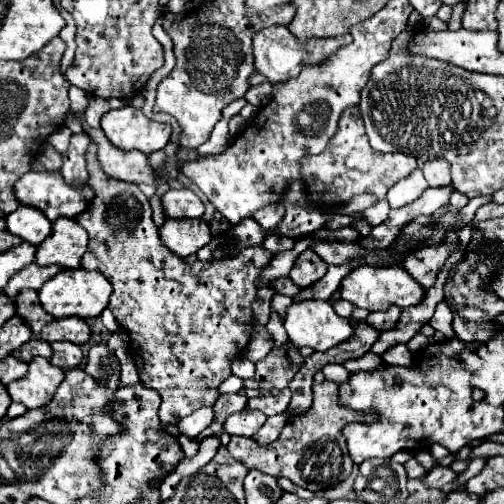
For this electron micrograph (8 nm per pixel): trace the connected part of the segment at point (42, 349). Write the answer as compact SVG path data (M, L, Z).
M32 338L28 344L24 344L22 348L18 348L16 352L12 352L12 356L20 358L20 360L24 360L24 362L30 362L30 360L36 358L36 356L42 356L42 358L48 360L48 358L52 356L52 348L50 348L48 342L38 340L38 338Z

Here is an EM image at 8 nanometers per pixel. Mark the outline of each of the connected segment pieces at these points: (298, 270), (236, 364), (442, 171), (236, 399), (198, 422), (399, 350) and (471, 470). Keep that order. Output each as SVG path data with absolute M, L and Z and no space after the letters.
M302 252L295 260L289 273L291 280L304 289L320 280L326 274L326 262L316 252Z
M238 356L238 358L232 362L232 374L238 376L238 378L254 378L254 372L256 372L254 362L250 362L250 360L244 358L244 356Z
M434 158L434 160L426 162L422 166L422 170L424 170L424 178L426 178L428 186L432 186L432 188L442 188L442 186L452 184L452 180L450 180L450 168L448 168L446 160Z
M222 394L220 400L214 404L214 410L216 410L216 418L220 416L230 416L234 412L240 412L244 406L246 406L246 396L240 396L240 394Z
M200 408L200 410L192 412L190 416L186 416L184 420L180 420L180 424L176 424L176 426L180 428L180 432L182 432L184 436L194 438L194 436L198 436L204 428L208 428L212 420L214 420L212 408Z
M394 344L394 346L390 346L380 358L386 364L400 364L400 366L406 366L406 364L412 364L414 362L412 352L408 350L406 344Z
M474 458L474 460L470 462L470 466L466 468L466 472L462 472L462 474L460 474L460 480L462 480L462 484L464 484L466 480L470 480L472 476L476 476L476 474L482 470L484 462L486 462L486 458Z

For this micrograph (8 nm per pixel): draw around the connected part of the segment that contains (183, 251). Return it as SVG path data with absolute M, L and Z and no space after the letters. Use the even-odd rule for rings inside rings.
M184 218L184 220L166 220L164 226L160 228L160 240L170 252L184 258L196 254L202 246L206 246L212 240L212 236L204 220Z

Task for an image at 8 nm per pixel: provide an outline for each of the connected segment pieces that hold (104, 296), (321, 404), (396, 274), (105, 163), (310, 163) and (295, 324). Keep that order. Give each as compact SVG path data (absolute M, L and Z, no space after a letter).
M82 268L76 270L62 270L58 272L44 288L40 288L40 304L42 308L52 314L54 318L66 318L66 316L80 316L80 318L96 318L102 314L102 310L108 306L108 298L112 294L112 284L100 276L100 272L88 272Z
M328 380L322 384L314 384L312 394L314 394L312 408L308 412L304 412L304 416L292 416L288 420L288 424L284 426L282 434L278 436L278 440L274 440L272 444L262 446L252 438L232 436L230 444L226 446L228 452L232 454L232 458L240 460L246 468L256 468L256 470L262 470L276 478L278 476L290 478L294 484L308 488L312 492L322 492L322 490L328 490L328 488L344 482L350 476L354 462L348 456L342 428L348 422L374 420L376 414L340 408L338 384L330 384Z
M358 266L354 268L344 280L340 282L340 298L352 302L358 308L366 308L370 312L374 310L386 310L390 304L396 304L400 308L418 304L424 296L424 288L404 272L402 266Z
M90 130L90 134L96 136L98 160L108 176L124 182L134 182L134 184L144 182L156 186L156 172L152 172L152 166L142 152L136 150L120 152L104 138L102 130Z
M352 106L342 112L340 128L332 136L324 152L318 156L306 156L302 160L302 182L306 182L306 196L312 204L330 206L348 202L354 194L362 192L370 192L378 198L384 198L386 192L398 180L406 178L412 170L416 170L416 158L408 154L380 154L368 144L360 110L358 106Z
M304 300L294 302L284 318L284 328L292 346L310 346L312 350L330 350L352 338L352 324L334 312L330 302Z

